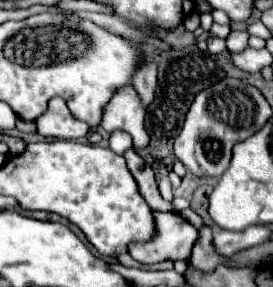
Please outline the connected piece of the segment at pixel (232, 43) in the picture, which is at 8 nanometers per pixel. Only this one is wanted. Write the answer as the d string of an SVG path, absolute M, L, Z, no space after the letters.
M231 31L229 37L227 37L227 49L231 53L245 51L247 49L247 39L249 39L249 33L247 31Z

